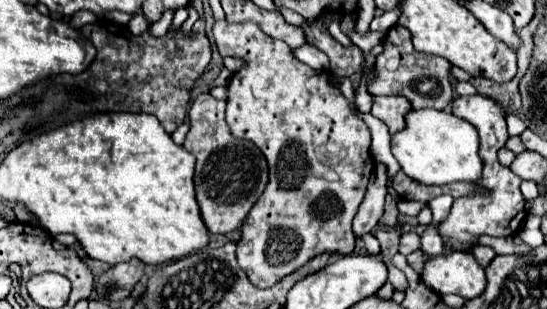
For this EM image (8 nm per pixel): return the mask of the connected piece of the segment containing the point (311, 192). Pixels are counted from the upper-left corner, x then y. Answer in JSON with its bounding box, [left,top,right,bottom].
[214,21,374,287]

